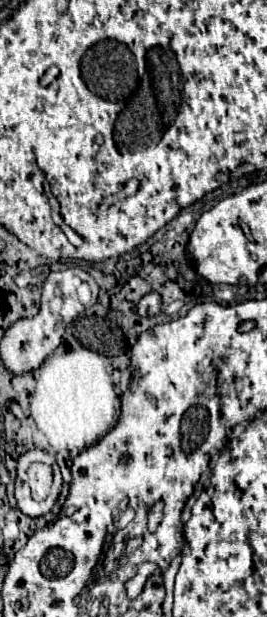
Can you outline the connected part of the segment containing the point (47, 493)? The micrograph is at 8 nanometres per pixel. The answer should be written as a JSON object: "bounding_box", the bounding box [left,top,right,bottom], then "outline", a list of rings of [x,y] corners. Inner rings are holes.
{"bounding_box":[16,449,62,517],"outline":[[[40,449],[26,451],[18,459],[16,501],[18,509],[28,517],[46,515],[62,489],[62,477],[58,463]]]}

